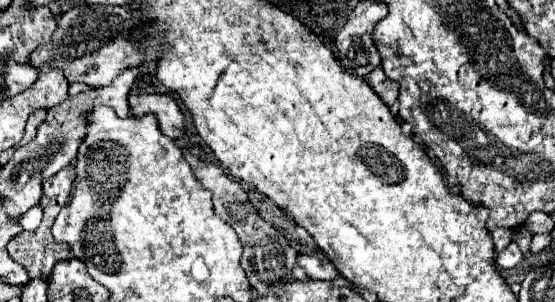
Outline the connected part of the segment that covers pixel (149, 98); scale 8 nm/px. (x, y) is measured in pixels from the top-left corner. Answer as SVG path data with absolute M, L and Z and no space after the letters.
M154 93L154 95L130 95L128 97L132 115L144 115L144 113L154 113L158 117L160 129L166 137L178 139L184 135L184 115L176 101L170 95Z

